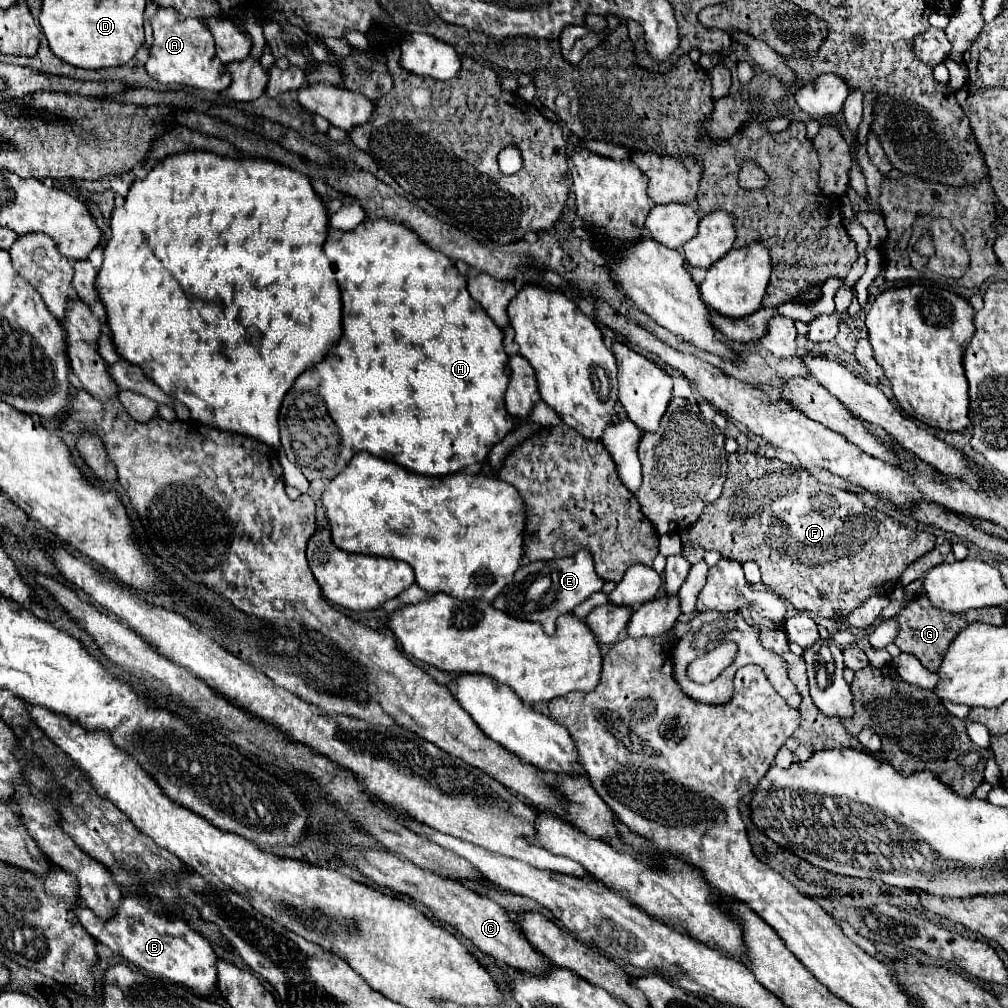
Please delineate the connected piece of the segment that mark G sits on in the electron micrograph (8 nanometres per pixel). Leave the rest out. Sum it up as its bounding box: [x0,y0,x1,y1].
[894,594,1006,672]

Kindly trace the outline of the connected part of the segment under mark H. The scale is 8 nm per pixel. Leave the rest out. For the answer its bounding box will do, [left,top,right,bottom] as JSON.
[280,218,516,480]

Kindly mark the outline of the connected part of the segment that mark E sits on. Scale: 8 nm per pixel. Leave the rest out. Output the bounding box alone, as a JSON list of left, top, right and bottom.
[494,550,604,634]

